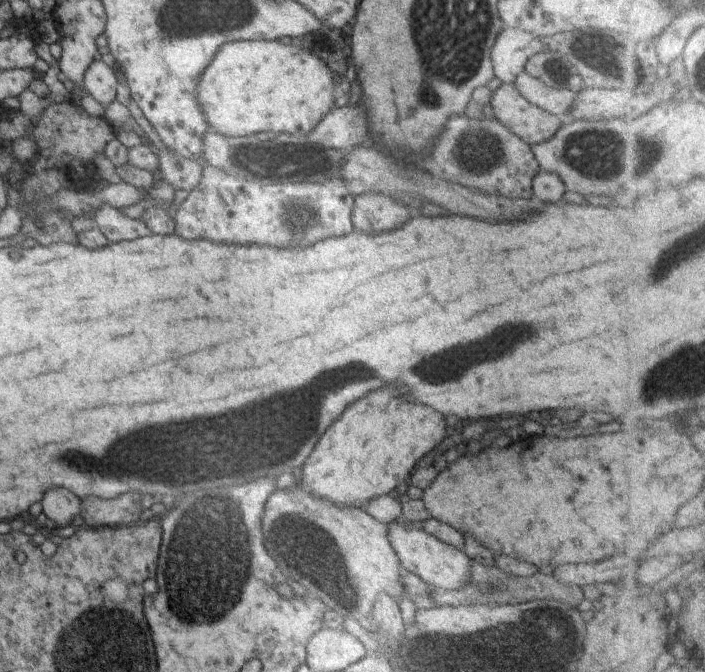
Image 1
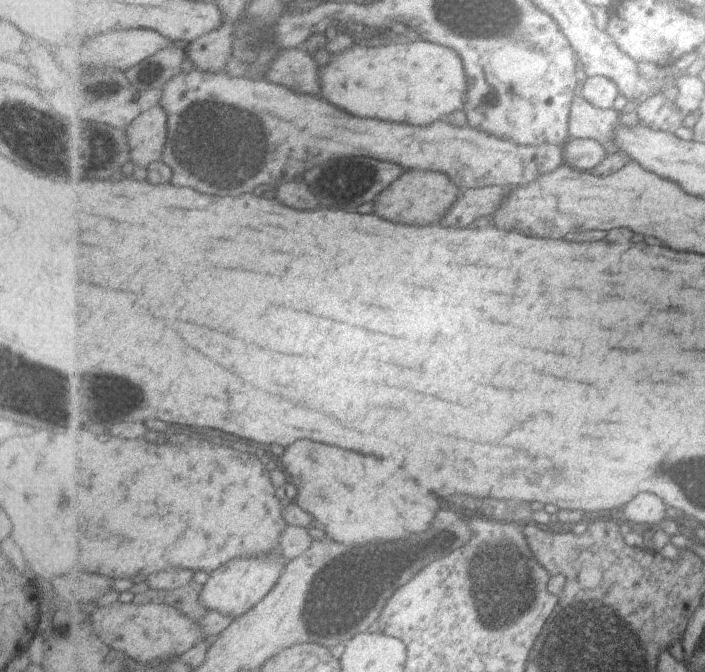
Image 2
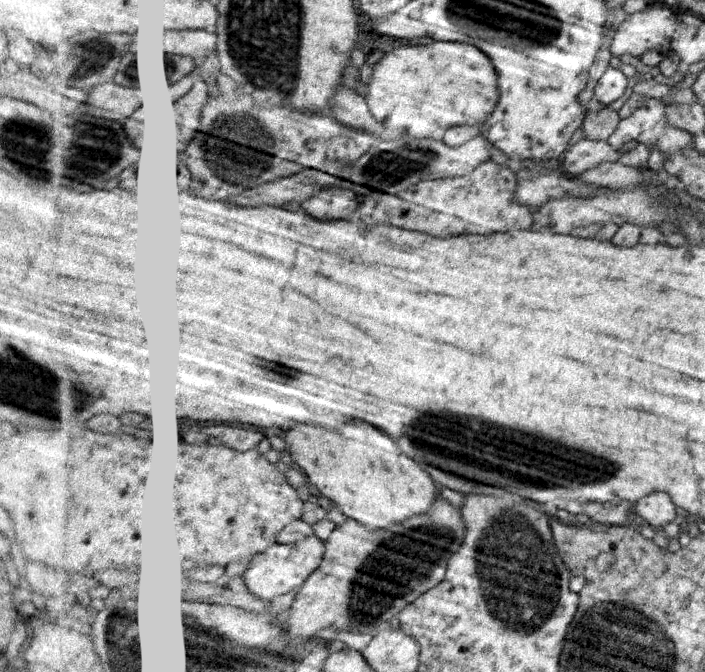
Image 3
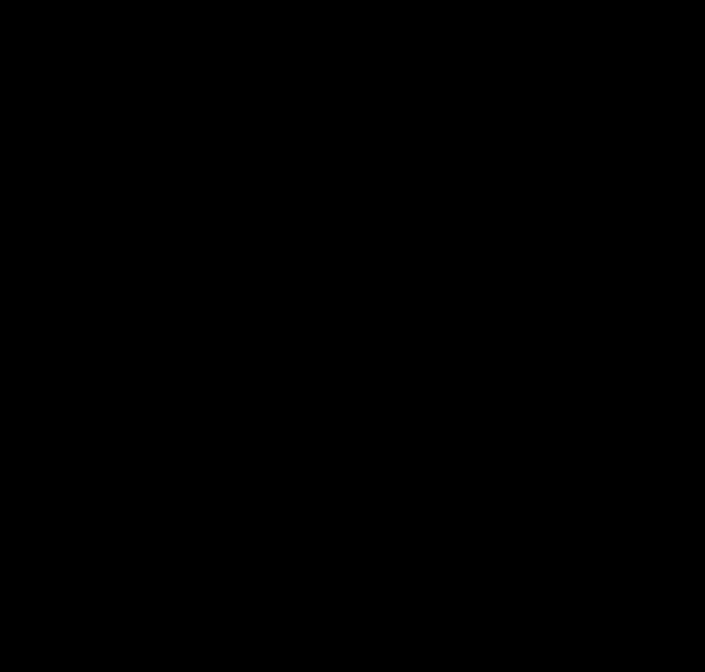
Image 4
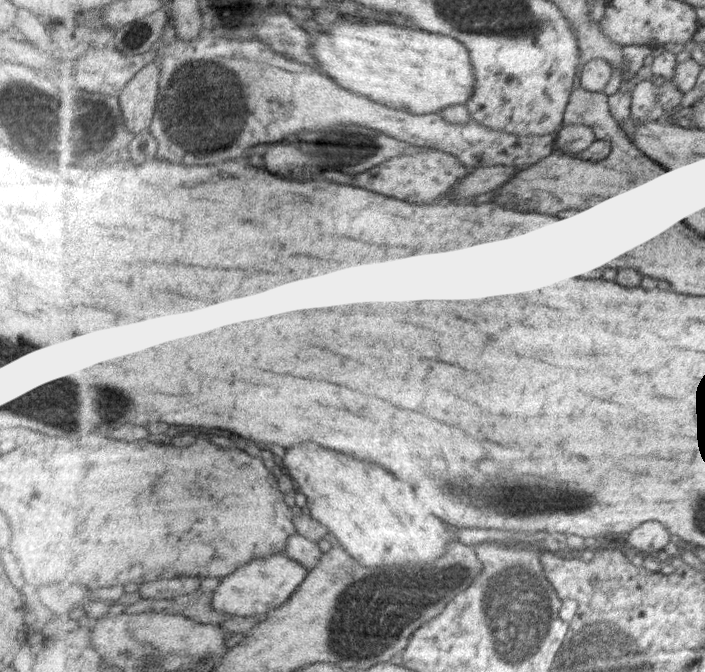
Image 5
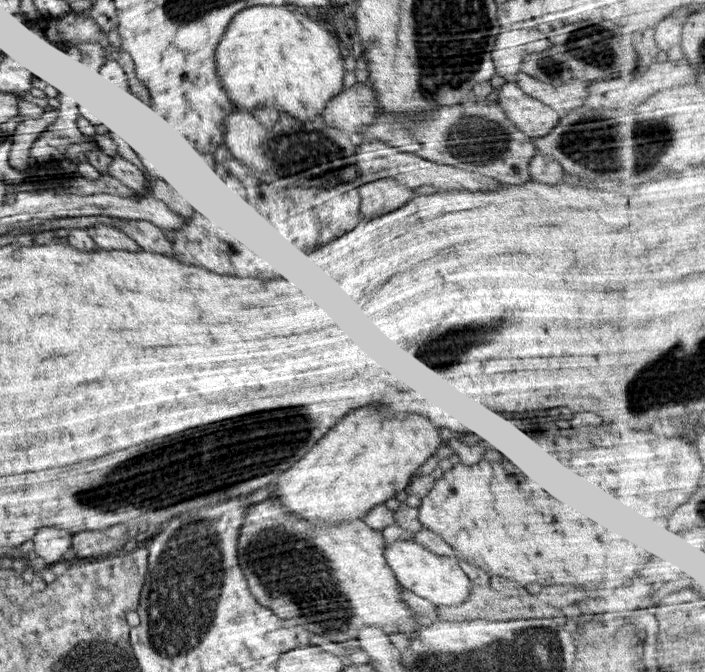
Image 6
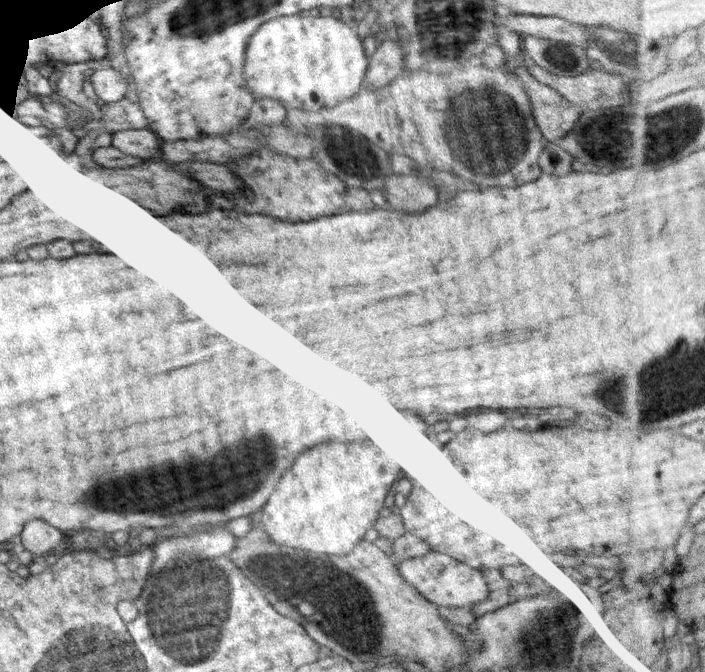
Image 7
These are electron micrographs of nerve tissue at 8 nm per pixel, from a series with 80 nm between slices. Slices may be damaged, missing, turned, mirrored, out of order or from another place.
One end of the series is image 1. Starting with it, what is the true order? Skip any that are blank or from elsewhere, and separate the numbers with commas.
1, 6, 3, 7, 5, 2

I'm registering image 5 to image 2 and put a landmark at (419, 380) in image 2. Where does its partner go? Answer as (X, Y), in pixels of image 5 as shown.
(424, 399)

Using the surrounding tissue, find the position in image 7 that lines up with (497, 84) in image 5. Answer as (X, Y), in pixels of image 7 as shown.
(225, 75)

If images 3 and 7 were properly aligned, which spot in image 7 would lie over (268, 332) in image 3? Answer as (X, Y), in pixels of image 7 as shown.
(463, 324)

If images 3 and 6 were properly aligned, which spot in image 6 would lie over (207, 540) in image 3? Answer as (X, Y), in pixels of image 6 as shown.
(506, 556)

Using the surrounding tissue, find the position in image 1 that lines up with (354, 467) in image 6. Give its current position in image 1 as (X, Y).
(358, 465)

